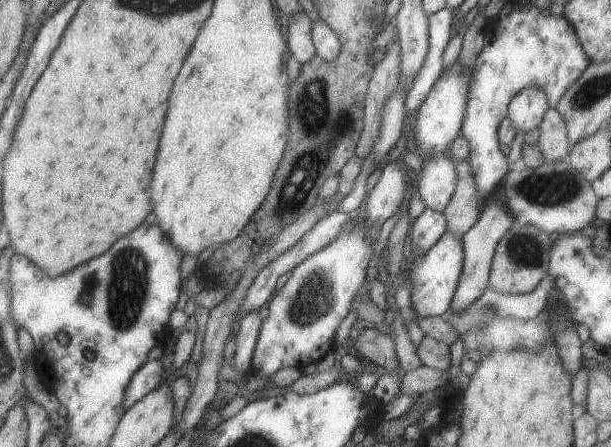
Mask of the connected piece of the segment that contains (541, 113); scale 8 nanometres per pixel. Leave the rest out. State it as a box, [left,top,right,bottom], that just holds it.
[508,87,549,134]

